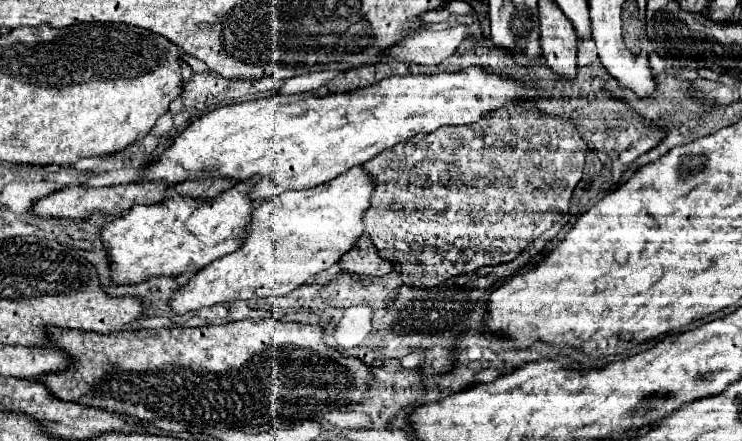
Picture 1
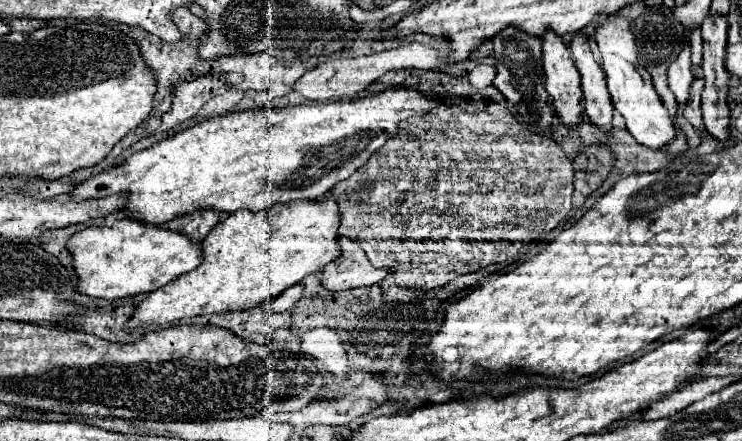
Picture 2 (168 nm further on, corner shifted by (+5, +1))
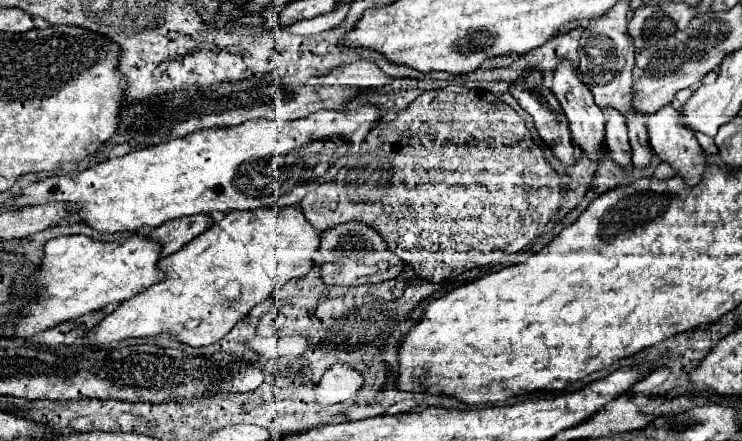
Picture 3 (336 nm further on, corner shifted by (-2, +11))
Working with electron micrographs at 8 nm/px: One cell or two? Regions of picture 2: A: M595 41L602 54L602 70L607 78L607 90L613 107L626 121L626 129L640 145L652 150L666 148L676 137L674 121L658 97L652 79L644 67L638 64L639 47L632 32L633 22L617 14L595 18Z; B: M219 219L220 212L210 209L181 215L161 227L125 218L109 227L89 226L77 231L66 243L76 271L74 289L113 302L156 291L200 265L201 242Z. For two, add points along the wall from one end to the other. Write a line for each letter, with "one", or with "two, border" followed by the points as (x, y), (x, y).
A: one
B: two, border (160, 227), (181, 233), (189, 241), (196, 244), (200, 242)

